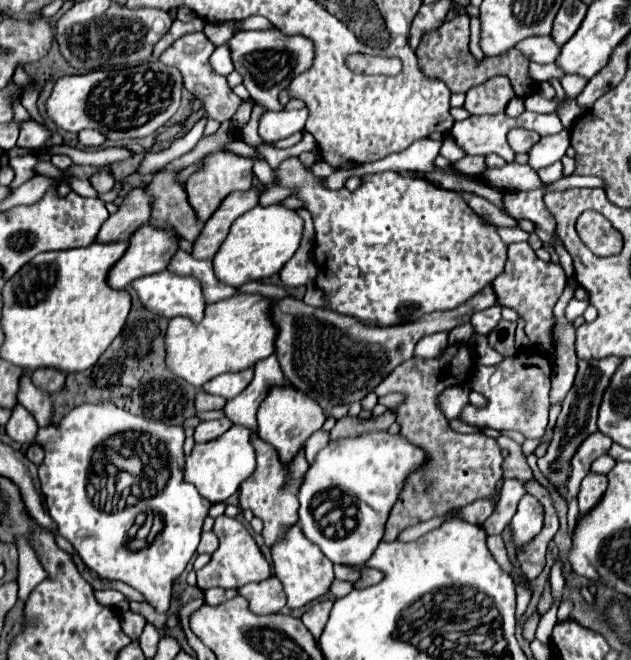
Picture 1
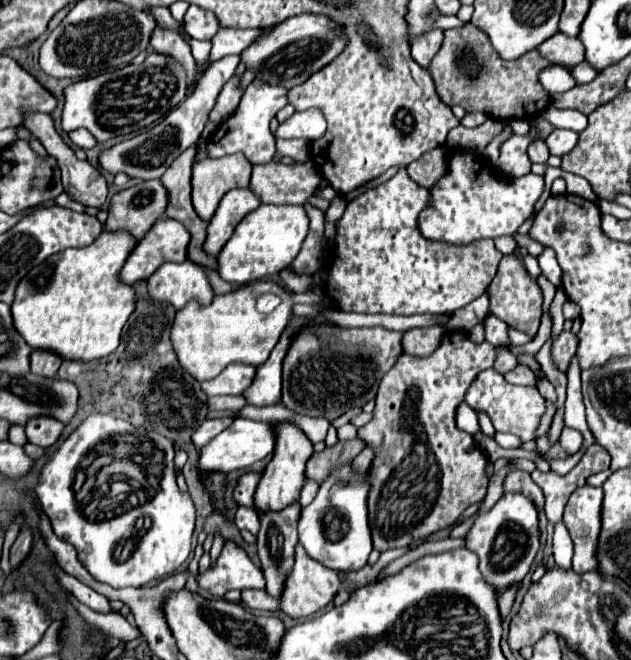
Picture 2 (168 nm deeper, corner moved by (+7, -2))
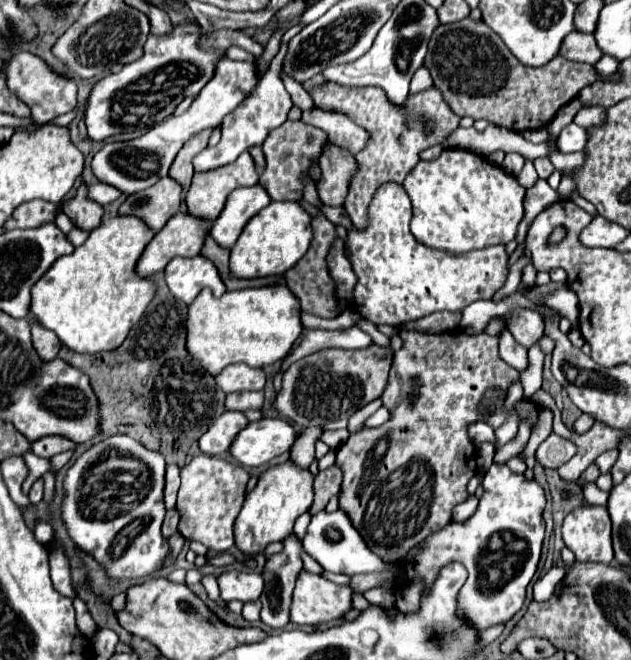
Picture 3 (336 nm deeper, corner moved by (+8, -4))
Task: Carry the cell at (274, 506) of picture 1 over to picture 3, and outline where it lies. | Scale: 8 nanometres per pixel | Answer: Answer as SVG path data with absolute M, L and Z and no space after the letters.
M292 534L284 540L284 552L272 556L264 566L264 592L262 602L262 622L274 630L282 630L290 622L290 600L298 572L302 572L300 558L302 544Z

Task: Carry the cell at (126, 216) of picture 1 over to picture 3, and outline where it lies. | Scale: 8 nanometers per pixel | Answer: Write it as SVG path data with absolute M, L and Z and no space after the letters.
M166 176L158 180L152 188L128 196L120 206L120 214L138 216L154 232L158 232L180 210L180 204L182 204L182 186Z

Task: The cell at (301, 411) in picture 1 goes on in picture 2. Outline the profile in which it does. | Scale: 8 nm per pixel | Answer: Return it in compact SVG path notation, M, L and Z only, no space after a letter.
M275 422L275 450L273 458L265 466L257 492L255 492L255 508L257 510L283 510L291 502L299 500L299 492L305 484L305 462L313 454L313 444L305 436L305 432L293 422Z

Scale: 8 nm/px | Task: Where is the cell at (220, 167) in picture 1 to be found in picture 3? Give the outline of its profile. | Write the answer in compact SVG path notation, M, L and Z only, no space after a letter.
M248 152L238 156L236 162L210 172L194 174L192 186L186 192L188 212L206 220L216 220L226 204L232 190L240 186L258 184L260 174L256 172L254 160Z

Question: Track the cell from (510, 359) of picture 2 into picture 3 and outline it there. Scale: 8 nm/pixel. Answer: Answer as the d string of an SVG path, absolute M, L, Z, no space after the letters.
M514 384L506 396L506 402L504 402L504 412L510 412L514 408L514 404L522 398L522 384Z

